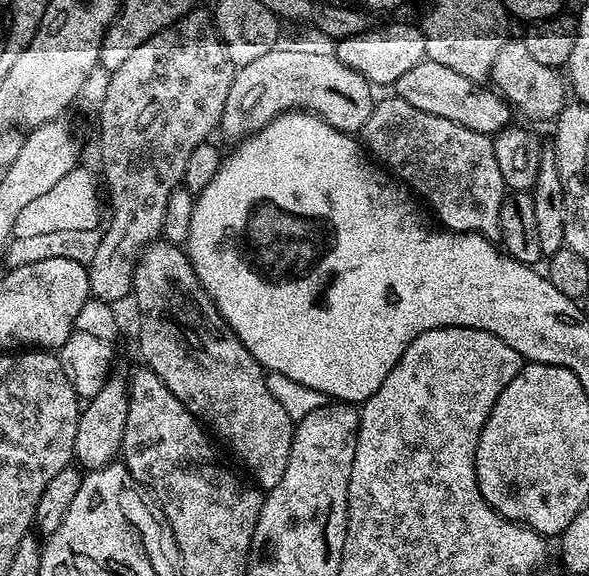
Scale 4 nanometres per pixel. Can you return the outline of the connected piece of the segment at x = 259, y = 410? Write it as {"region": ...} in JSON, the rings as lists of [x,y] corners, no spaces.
{"region":[[[162,238],[156,240],[156,244],[148,248],[146,245],[140,251],[131,283],[133,301],[143,315],[139,320],[142,363],[155,371],[157,378],[165,382],[167,389],[191,411],[196,420],[231,447],[232,454],[247,467],[246,475],[260,489],[269,490],[277,486],[277,482],[281,482],[281,477],[285,475],[293,421],[285,406],[281,406],[281,402],[269,394],[265,369],[257,362],[257,358],[253,358],[253,354],[249,354],[249,350],[245,350],[241,338],[237,338],[237,334],[211,301],[211,295],[201,286],[186,251],[180,245],[168,244]]]}

